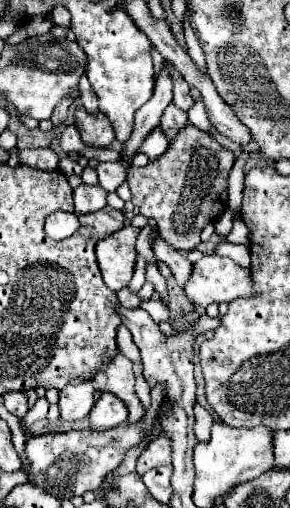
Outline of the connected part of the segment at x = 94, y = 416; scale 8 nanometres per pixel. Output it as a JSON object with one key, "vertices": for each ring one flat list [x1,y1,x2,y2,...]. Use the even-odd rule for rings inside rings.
{"vertices":[[102,392,100,398,96,400,92,412,88,414,88,418,90,418,92,430,116,428,128,420,126,404,122,404,122,400,118,400,118,396,114,396,110,392]]}

